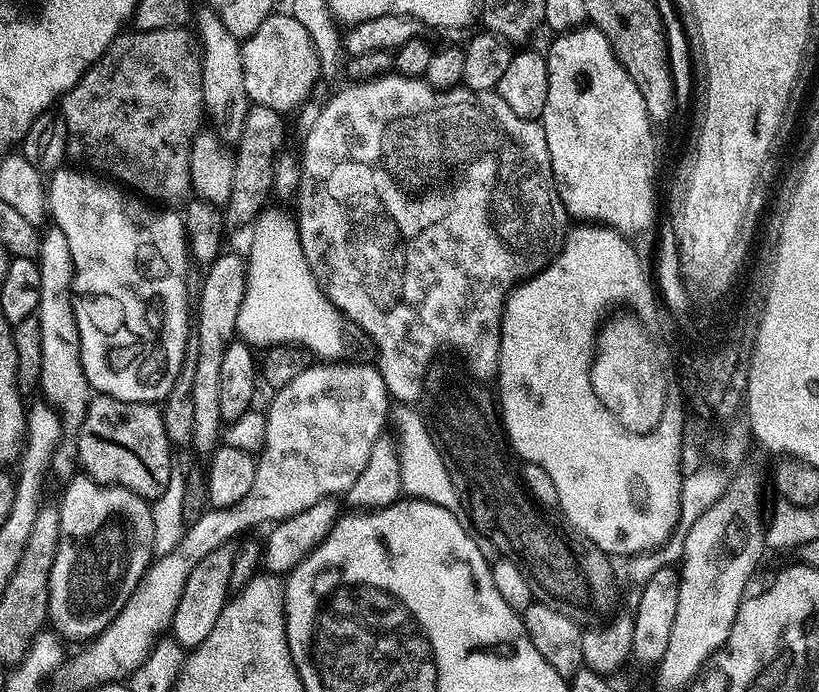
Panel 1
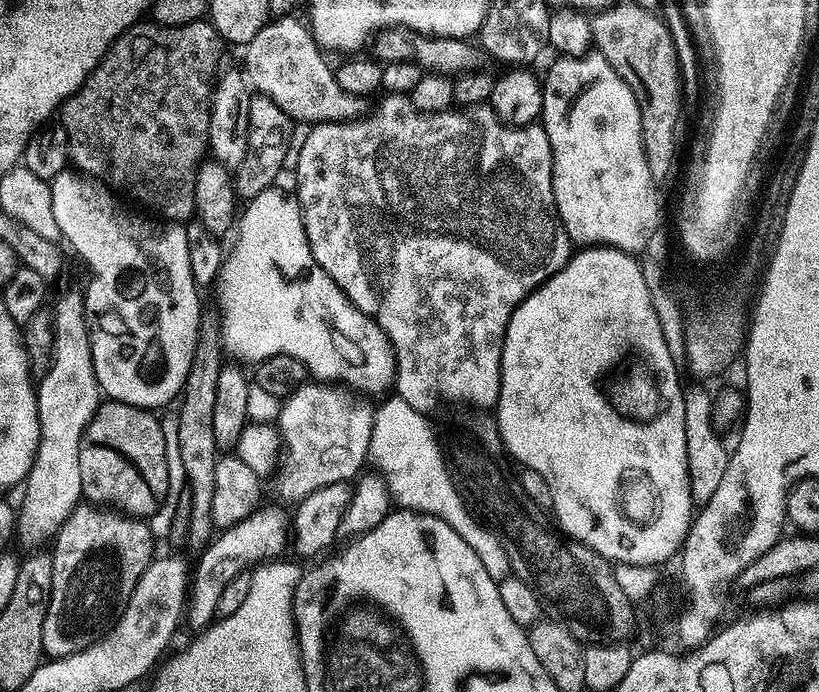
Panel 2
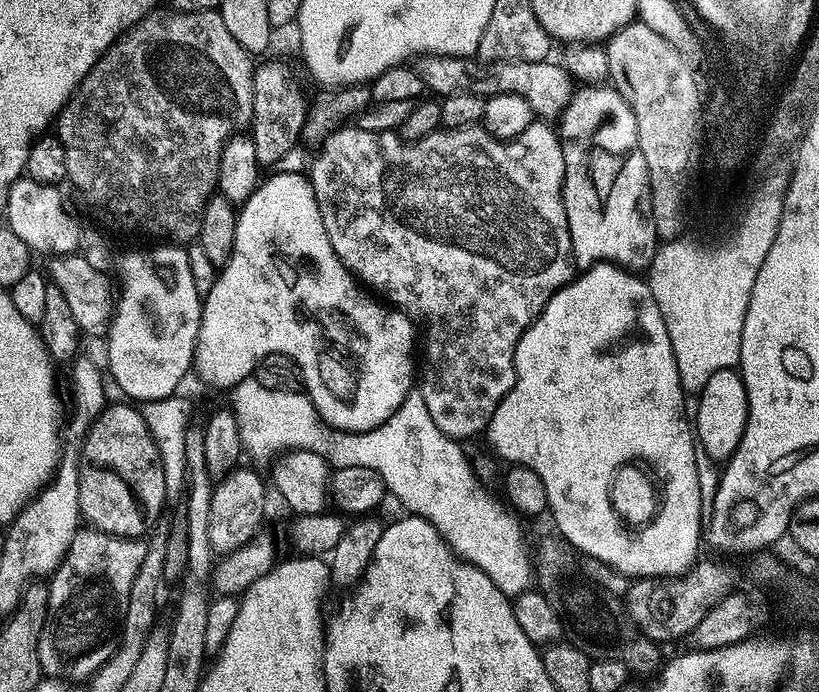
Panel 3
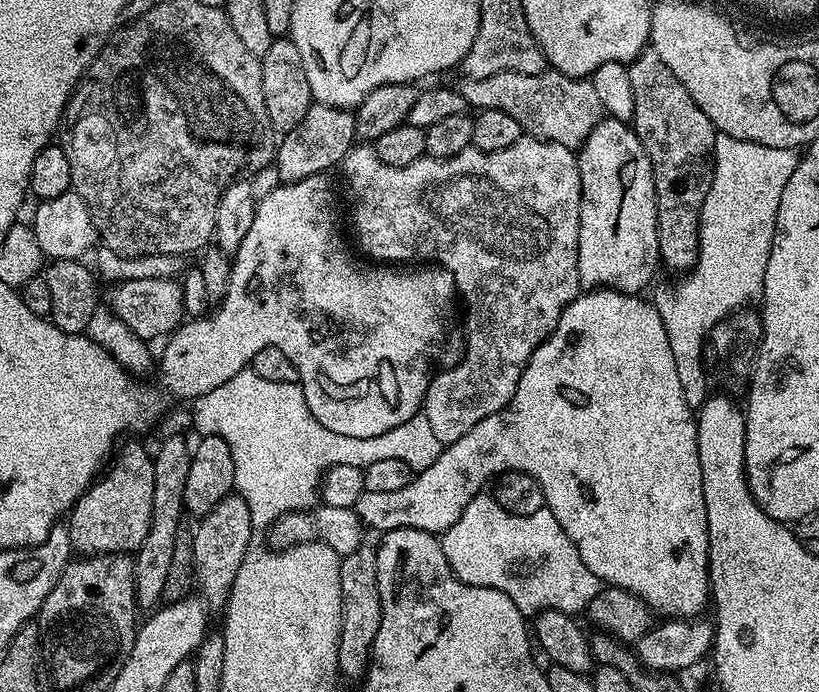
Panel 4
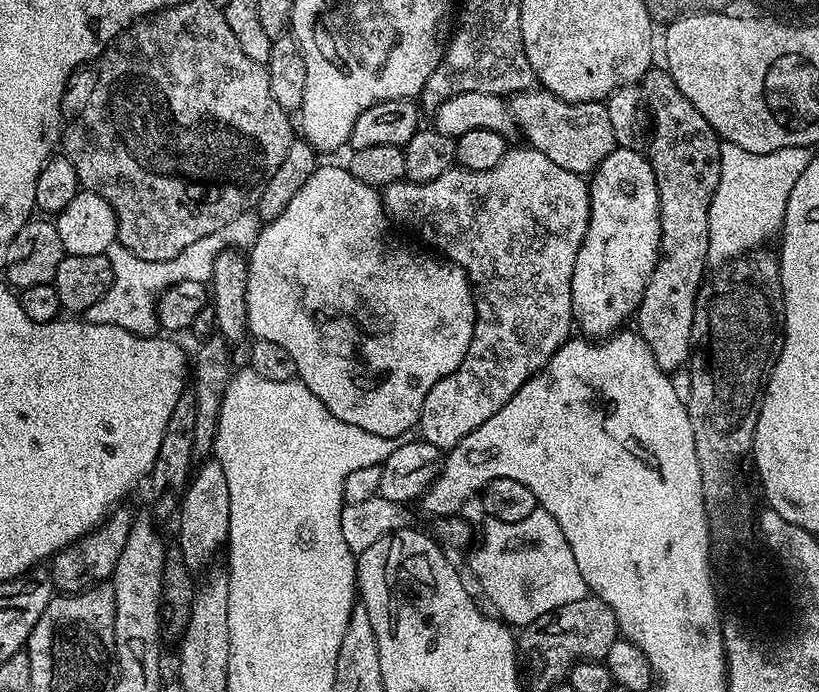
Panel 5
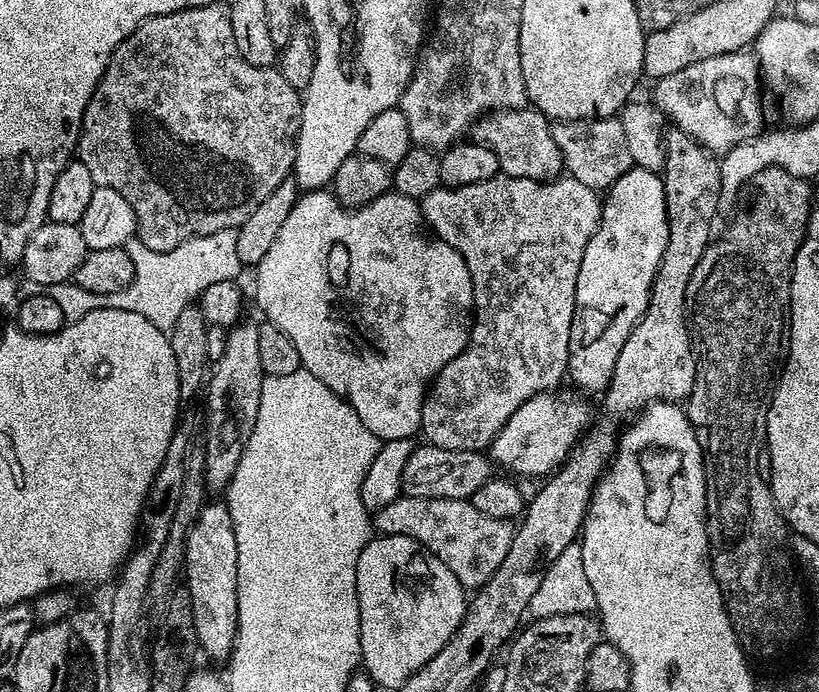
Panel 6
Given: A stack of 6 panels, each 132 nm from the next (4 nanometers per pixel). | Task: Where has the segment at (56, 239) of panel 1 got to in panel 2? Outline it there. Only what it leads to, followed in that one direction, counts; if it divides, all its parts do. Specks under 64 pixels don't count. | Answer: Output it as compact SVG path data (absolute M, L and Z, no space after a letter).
M79 291L68 292L60 301L57 302L56 308L54 307L54 358L52 359L52 365L50 370L45 376L39 377L38 383L35 385L36 389L36 409L38 410L38 422L40 423L40 441L38 442L38 450L36 451L36 457L32 463L32 468L28 471L28 477L22 481L22 489L24 488L24 497L21 498L20 504L18 503L18 511L16 513L16 536L18 537L18 544L24 548L24 550L40 550L45 547L55 537L56 531L66 522L66 518L70 518L70 514L75 512L78 505L81 503L84 491L82 490L82 474L78 467L78 454L80 453L80 443L84 437L84 431L86 426L90 426L90 422L95 418L96 411L102 403L102 393L100 390L100 383L98 378L94 374L94 358L92 357L92 347L90 346L90 334L88 333L88 319L84 313L84 297Z

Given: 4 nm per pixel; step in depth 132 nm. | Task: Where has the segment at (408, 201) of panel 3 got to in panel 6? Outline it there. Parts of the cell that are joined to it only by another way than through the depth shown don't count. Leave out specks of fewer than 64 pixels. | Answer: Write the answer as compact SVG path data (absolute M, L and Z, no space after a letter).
M503 174L474 186L441 186L419 201L432 235L462 254L472 279L474 309L467 346L436 374L424 398L420 432L427 443L442 450L487 449L522 402L561 387L560 379L568 374L578 266L582 266L586 242L598 230L601 203L597 189L571 178L531 180Z

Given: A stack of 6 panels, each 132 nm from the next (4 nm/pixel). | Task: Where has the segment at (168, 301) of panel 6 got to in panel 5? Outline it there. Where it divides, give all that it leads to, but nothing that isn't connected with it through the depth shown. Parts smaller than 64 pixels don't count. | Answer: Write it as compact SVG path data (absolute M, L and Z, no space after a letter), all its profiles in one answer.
M255 210L243 212L238 218L231 219L221 230L200 238L193 245L172 259L162 262L149 262L130 253L120 243L111 244L106 253L112 266L112 284L107 294L90 310L82 314L82 318L92 325L116 325L130 330L136 335L153 336L159 331L157 300L167 290L184 280L209 283L214 270L214 260L227 247L251 248L257 240L257 234L262 227L262 221Z

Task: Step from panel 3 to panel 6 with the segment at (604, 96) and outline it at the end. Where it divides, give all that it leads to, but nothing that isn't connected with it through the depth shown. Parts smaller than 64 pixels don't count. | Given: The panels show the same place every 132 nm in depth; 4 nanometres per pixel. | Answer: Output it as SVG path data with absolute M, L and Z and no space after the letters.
M632 167L618 178L618 182L606 189L600 206L598 230L586 242L586 254L582 254L582 266L578 266L578 286L576 287L576 309L574 322L570 326L570 354L568 355L567 379L573 380L585 393L603 393L614 374L614 362L618 353L626 346L626 338L642 318L648 305L654 274L658 274L658 262L666 251L668 219L666 218L666 194L663 179L650 170Z

